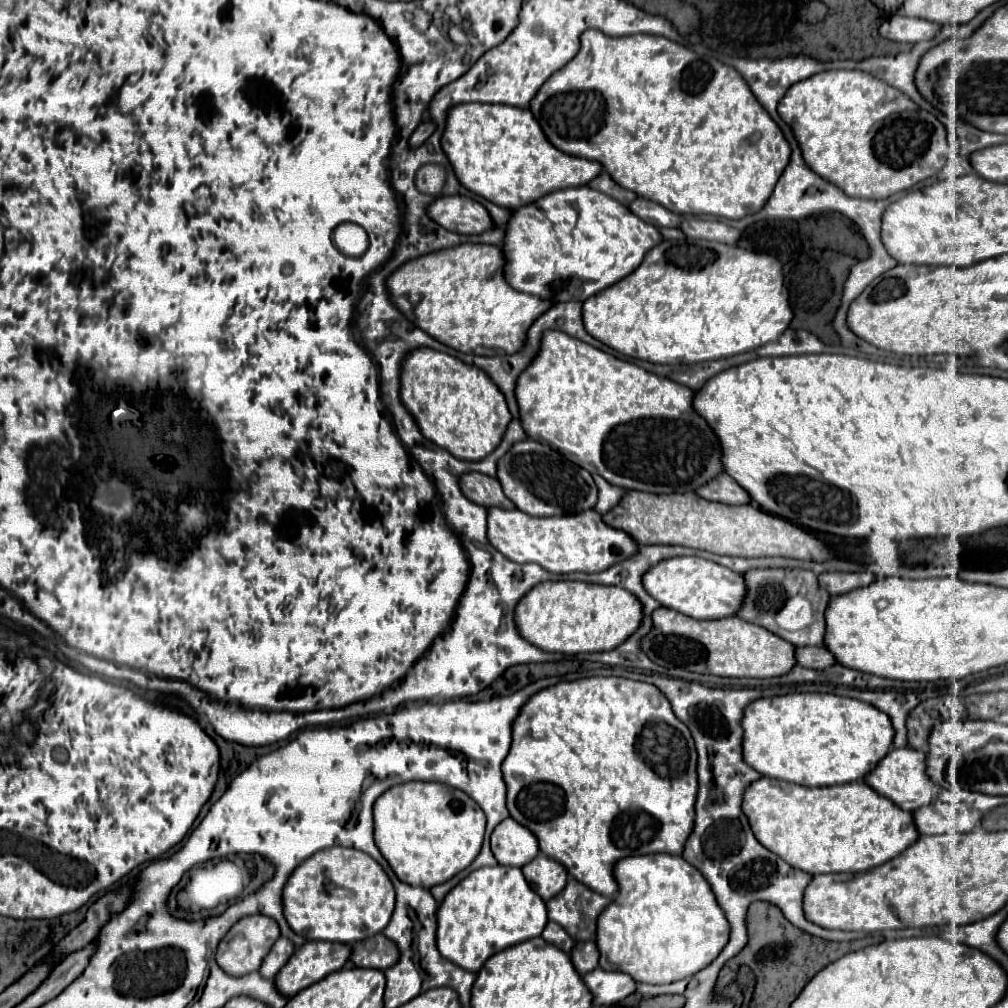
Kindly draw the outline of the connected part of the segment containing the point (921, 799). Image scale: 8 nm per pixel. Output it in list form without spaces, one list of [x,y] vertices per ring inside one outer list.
[[[901,747],[901,749],[891,749],[877,765],[873,771],[869,771],[863,781],[877,791],[879,795],[887,797],[889,801],[893,801],[899,809],[913,813],[915,809],[919,809],[919,805],[929,805],[935,799],[937,789],[931,785],[931,781],[927,781],[927,775],[923,773],[923,753],[909,749],[909,747]]]

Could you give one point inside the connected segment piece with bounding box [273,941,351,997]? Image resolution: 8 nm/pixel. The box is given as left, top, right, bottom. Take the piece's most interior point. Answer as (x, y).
(314, 960)

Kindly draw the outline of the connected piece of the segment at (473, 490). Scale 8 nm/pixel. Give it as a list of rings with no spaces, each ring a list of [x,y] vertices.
[[[463,473],[463,477],[459,477],[459,487],[461,493],[481,505],[481,507],[501,507],[501,509],[515,509],[515,505],[503,495],[501,485],[495,477],[483,475],[483,473]]]

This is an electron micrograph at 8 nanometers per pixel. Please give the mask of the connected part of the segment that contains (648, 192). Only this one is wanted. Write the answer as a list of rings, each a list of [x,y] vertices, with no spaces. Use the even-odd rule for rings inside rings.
[[[587,29],[581,33],[581,49],[579,53],[559,71],[555,71],[537,91],[533,97],[529,111],[535,115],[537,123],[541,125],[545,137],[563,153],[585,157],[591,161],[599,161],[603,169],[613,177],[617,185],[623,185],[625,189],[655,201],[663,205],[665,209],[673,213],[687,213],[687,215],[715,215],[715,217],[725,217],[725,219],[741,219],[745,215],[757,213],[773,193],[773,187],[777,183],[777,177],[783,173],[783,169],[789,163],[791,157],[791,147],[785,141],[781,129],[777,123],[769,117],[769,113],[755,101],[755,95],[751,93],[749,85],[731,69],[729,65],[713,59],[713,57],[703,57],[697,55],[695,51],[687,49],[685,45],[673,43],[665,37],[657,35],[625,35],[625,37],[609,37],[597,29]]]

